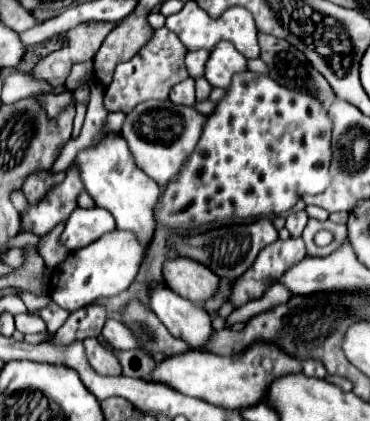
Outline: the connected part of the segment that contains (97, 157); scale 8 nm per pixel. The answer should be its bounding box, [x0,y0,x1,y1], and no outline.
[74,134,160,246]

